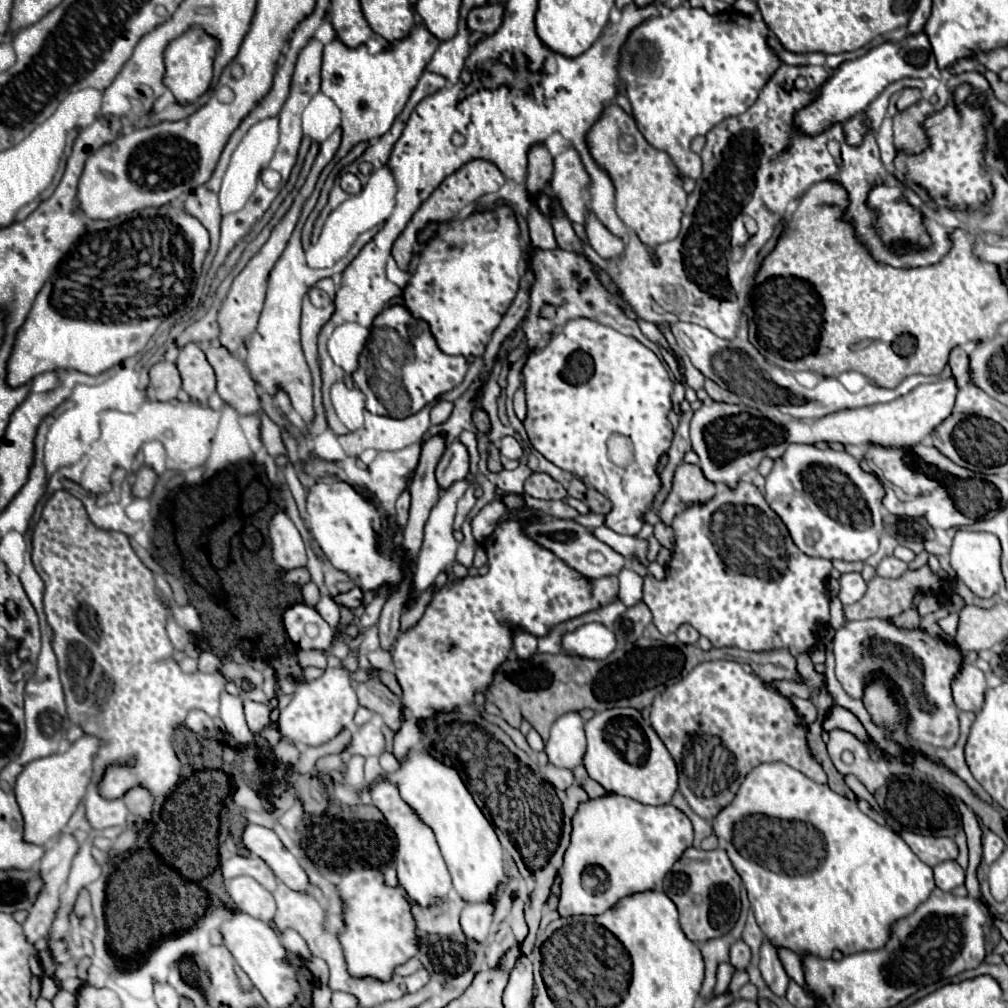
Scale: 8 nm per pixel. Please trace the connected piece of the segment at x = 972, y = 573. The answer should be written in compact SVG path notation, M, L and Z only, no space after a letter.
M959 530L951 546L951 568L957 572L959 580L979 598L991 598L1005 586L1001 572L1001 544L997 536L989 532Z

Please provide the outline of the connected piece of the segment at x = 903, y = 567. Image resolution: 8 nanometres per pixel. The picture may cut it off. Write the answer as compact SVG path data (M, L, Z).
M887 556L881 560L881 564L877 566L877 574L883 576L883 578L898 578L900 573L904 573L908 570L908 565L895 558L895 556Z

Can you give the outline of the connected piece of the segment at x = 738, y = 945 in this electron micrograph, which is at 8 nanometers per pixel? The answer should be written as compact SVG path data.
M737 940L731 946L731 964L737 970L745 970L749 966L749 962L751 962L751 950L749 950L749 946L743 940Z

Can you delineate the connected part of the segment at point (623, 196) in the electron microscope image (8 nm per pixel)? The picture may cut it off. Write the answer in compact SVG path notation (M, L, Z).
M613 102L603 108L585 140L591 158L609 174L615 186L615 210L625 226L629 226L647 246L673 240L679 234L679 220L683 216L687 192L683 190L681 174L677 172L671 156L653 148L637 130L635 120Z

